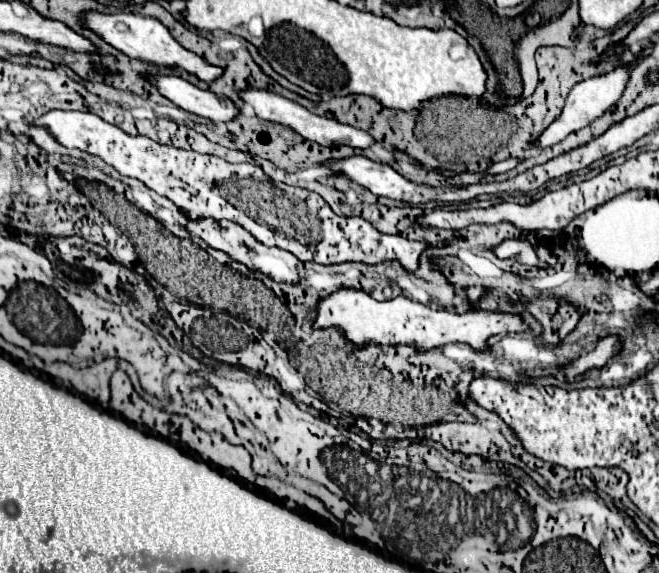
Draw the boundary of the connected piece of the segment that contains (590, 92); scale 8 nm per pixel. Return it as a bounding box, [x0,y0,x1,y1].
[538,66,630,146]

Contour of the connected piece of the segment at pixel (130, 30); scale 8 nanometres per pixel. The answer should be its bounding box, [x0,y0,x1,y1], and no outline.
[80,10,222,82]

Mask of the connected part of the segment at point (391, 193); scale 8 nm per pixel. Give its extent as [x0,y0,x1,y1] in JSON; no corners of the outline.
[330,156,470,204]

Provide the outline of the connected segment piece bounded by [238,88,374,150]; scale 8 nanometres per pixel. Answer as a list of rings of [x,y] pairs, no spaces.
[[[246,88],[246,90],[238,90],[238,98],[244,100],[246,104],[250,104],[256,112],[256,116],[260,116],[262,120],[272,120],[272,122],[280,122],[280,124],[286,124],[290,128],[294,128],[298,134],[302,134],[304,138],[312,140],[312,142],[318,142],[322,146],[336,146],[336,144],[348,144],[352,148],[370,148],[374,144],[372,136],[368,136],[368,132],[364,130],[358,130],[358,128],[352,128],[348,124],[340,124],[332,118],[322,118],[322,116],[316,116],[312,114],[310,110],[306,110],[304,106],[276,94],[276,92],[270,92],[270,90],[260,90],[260,88]]]

